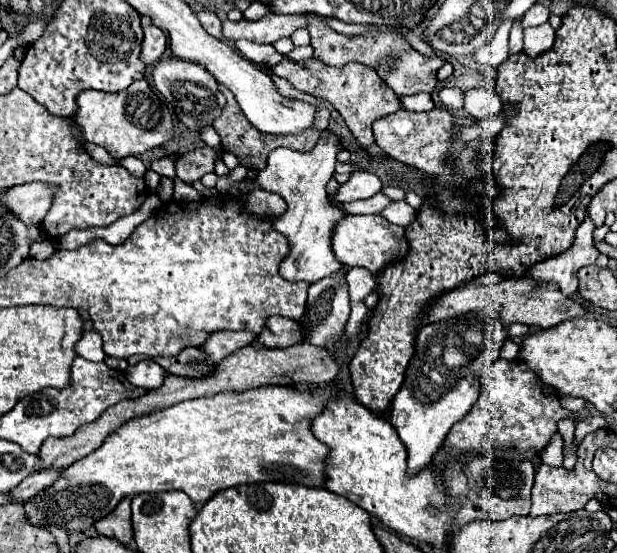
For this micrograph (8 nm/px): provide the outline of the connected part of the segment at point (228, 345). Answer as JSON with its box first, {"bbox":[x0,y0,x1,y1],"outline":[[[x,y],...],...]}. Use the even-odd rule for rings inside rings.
{"bbox":[199,331,257,363],"outline":[[[215,331],[207,337],[207,341],[199,349],[205,351],[209,361],[219,363],[233,351],[237,351],[245,345],[251,345],[255,341],[255,337],[257,335],[253,335],[249,331]]]}

